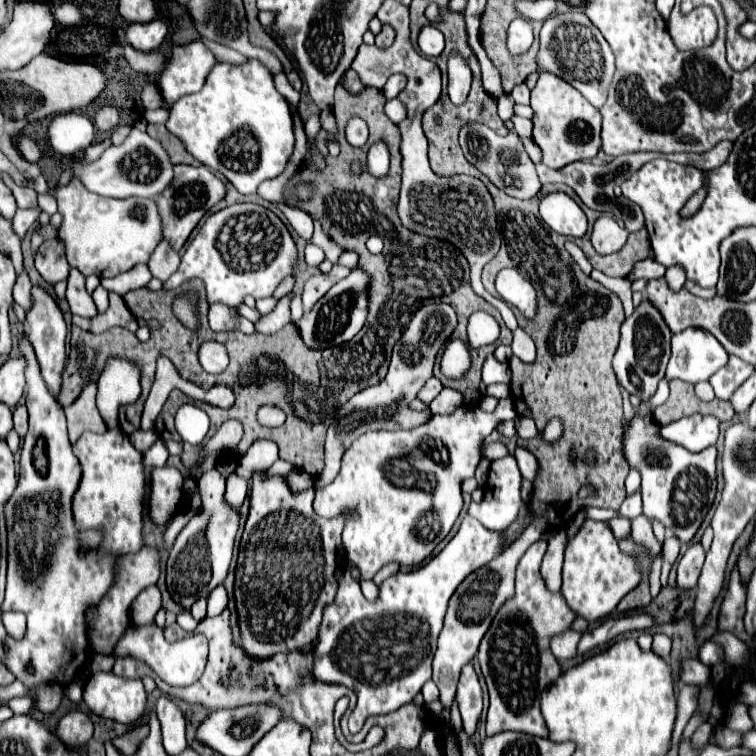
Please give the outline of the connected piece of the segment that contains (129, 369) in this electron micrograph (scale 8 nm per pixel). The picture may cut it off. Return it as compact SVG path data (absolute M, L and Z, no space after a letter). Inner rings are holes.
M111 357L98 379L98 411L108 429L118 427L118 407L134 403L140 397L140 365L132 359Z

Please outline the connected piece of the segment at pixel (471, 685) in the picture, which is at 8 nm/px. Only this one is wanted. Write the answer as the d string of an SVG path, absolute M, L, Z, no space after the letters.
M472 663L464 665L464 669L460 673L456 701L458 701L460 713L462 713L464 733L468 737L472 737L476 731L478 719L480 719L480 713L482 713L482 689L480 689L480 681L478 681L478 675L476 675Z

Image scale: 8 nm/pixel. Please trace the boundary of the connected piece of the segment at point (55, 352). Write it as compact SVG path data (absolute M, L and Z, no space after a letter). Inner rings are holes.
M32 287L32 297L34 297L34 305L26 315L26 321L28 321L26 333L28 333L28 339L32 341L34 351L36 351L36 357L38 357L40 369L42 369L42 377L44 377L50 393L54 397L58 397L60 385L62 385L62 371L66 365L66 331L68 329L66 329L64 317L60 313L56 301L46 291L42 291L40 287Z

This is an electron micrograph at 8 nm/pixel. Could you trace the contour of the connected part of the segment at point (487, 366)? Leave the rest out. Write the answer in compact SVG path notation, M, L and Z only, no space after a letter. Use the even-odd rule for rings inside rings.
M493 353L489 354L484 361L484 367L482 367L482 381L484 381L484 385L510 383L508 363L498 361Z

